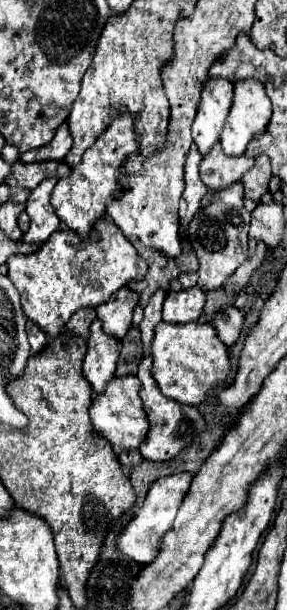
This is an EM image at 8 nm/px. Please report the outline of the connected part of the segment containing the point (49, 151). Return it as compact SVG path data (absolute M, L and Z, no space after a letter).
M67 123L61 125L61 129L57 129L55 137L51 143L47 143L45 147L33 149L29 153L23 153L19 157L21 163L43 163L43 161L63 161L63 157L67 155L67 151L71 149L71 135L67 129Z

